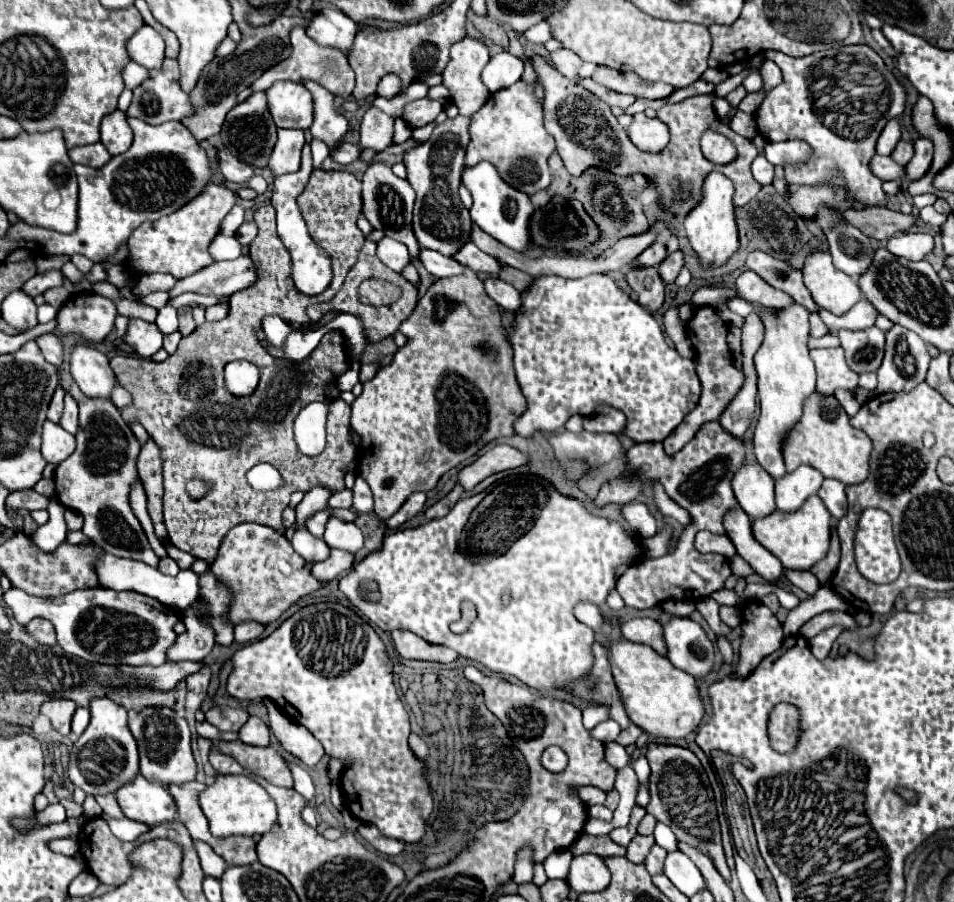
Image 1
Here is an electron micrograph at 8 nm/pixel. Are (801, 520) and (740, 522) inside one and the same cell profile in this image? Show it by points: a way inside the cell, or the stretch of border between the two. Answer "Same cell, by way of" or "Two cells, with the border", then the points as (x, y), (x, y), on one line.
Two cells, with the border (752, 520), (753, 536), (755, 536), (757, 542), (760, 542), (773, 556), (776, 556), (781, 561), (786, 571)

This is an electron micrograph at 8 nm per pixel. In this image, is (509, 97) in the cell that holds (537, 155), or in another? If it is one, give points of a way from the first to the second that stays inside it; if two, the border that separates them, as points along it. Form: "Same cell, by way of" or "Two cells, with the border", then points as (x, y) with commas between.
Same cell, by way of (519, 126)

